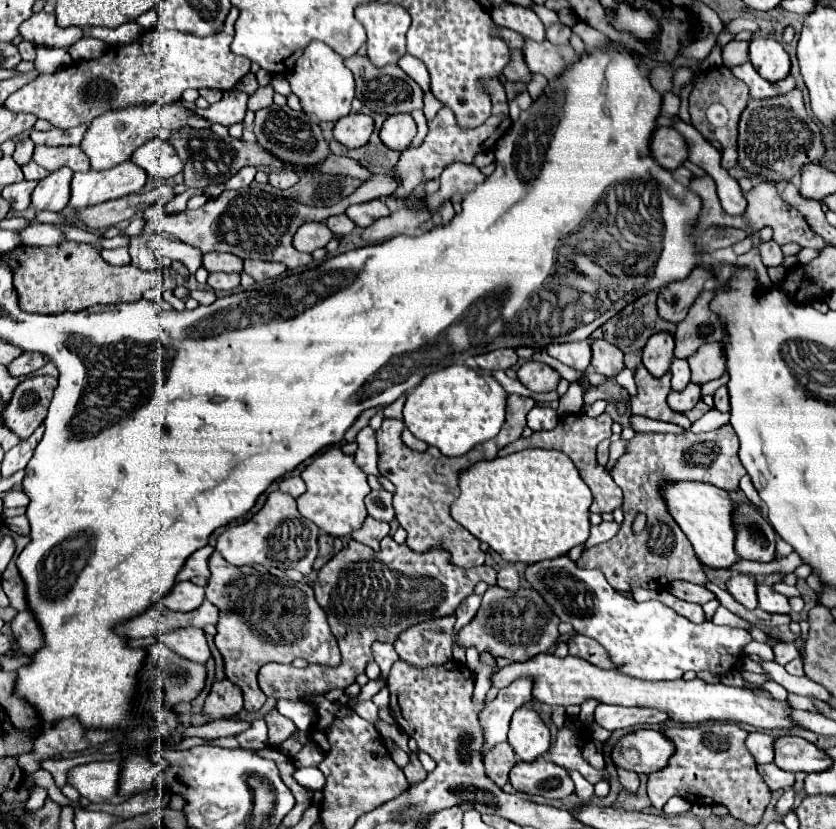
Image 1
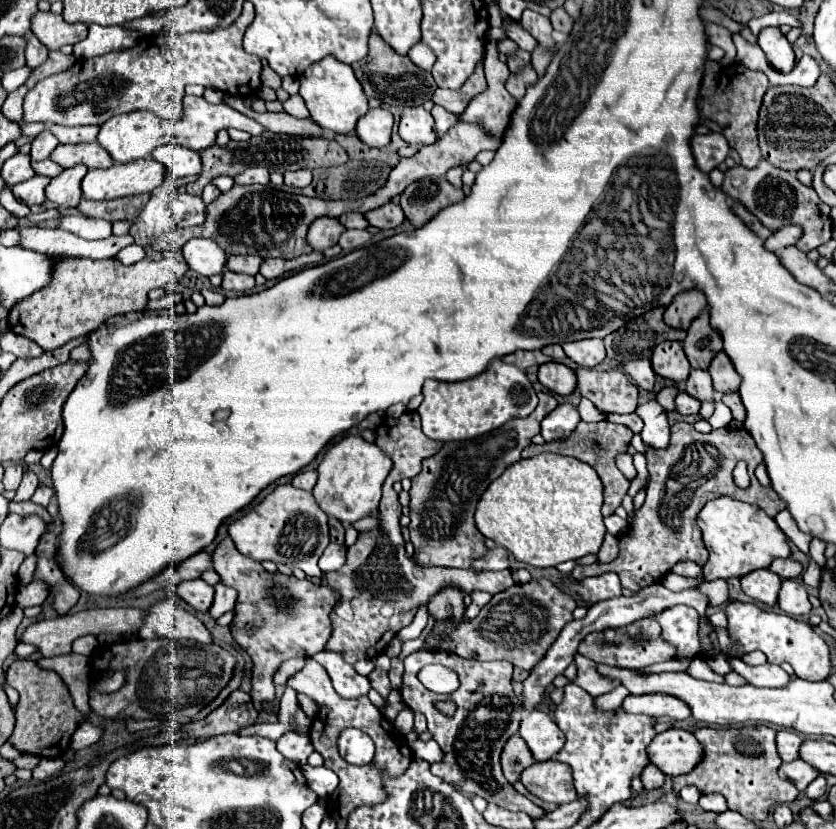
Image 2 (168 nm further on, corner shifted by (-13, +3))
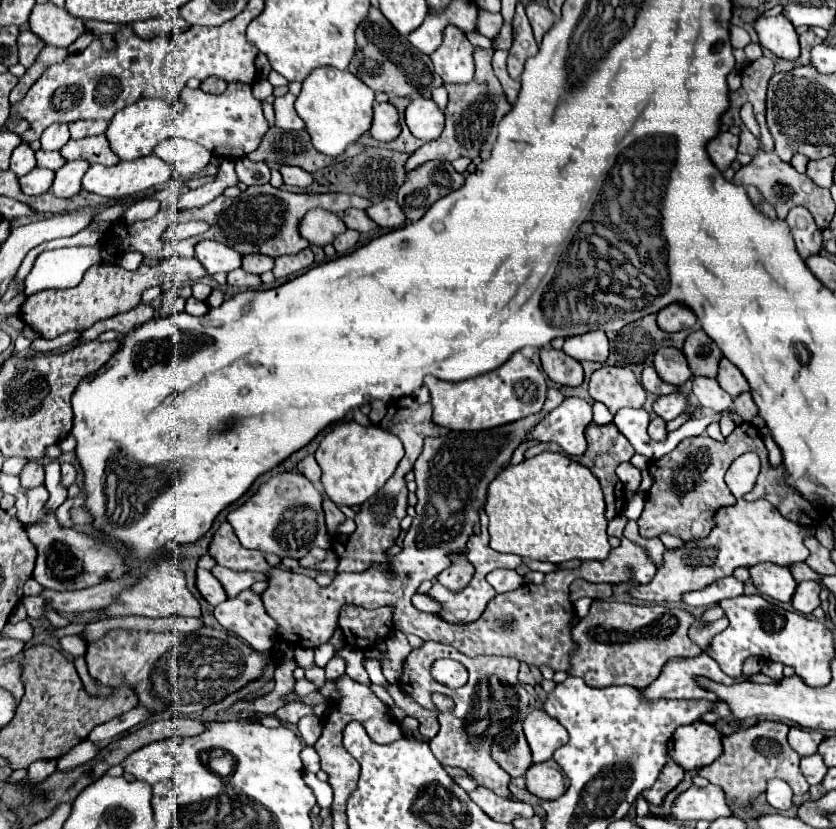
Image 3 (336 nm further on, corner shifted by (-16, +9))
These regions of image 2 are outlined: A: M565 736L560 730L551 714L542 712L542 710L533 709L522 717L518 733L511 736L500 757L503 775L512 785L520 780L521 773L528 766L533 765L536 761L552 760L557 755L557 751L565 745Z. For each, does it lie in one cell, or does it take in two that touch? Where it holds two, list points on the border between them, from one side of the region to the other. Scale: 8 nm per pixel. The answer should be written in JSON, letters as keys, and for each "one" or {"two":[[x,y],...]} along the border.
{"A":{"two":[[518,733],[527,747],[536,760]]}}

